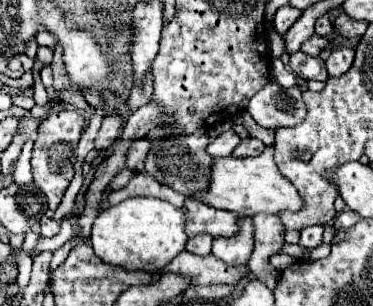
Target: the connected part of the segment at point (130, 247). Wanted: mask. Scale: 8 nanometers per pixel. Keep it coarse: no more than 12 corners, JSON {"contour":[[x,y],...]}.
{"contour":[[134,197],[100,211],[94,253],[158,273],[188,241],[182,209]]}

